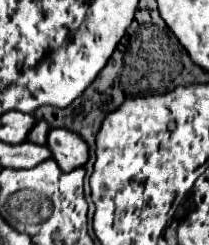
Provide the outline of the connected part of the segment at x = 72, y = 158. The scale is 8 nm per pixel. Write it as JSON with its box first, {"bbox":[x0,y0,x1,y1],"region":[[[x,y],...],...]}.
{"bbox":[47,128,89,172],"region":[[[53,128],[47,138],[47,146],[53,152],[53,158],[57,160],[59,168],[63,172],[71,172],[75,168],[85,166],[89,160],[89,146],[87,142],[65,128]]]}

